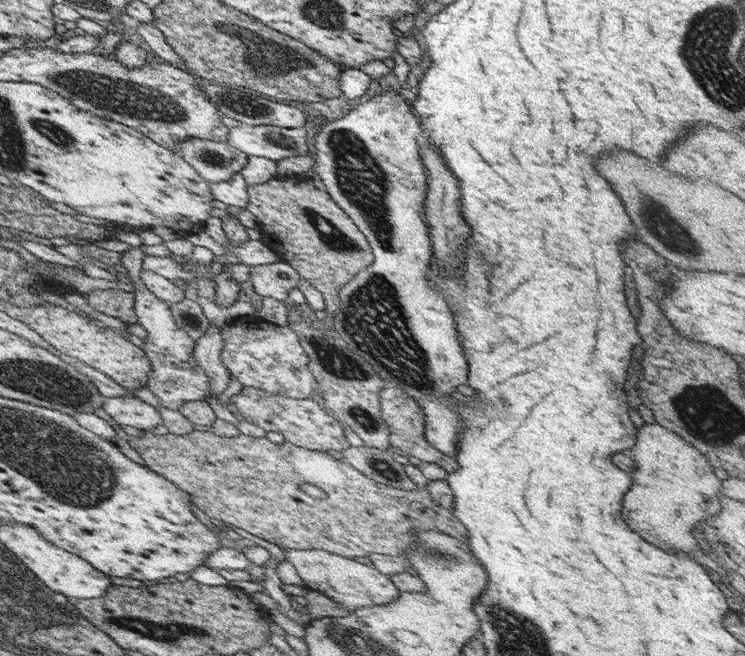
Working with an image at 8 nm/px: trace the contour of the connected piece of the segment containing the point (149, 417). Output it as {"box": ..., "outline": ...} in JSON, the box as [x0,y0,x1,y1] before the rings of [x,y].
{"box":[103,391,162,431],"outline":[[[131,391],[116,398],[106,397],[103,408],[117,424],[126,424],[141,431],[151,431],[162,424],[159,408],[140,400]]]}

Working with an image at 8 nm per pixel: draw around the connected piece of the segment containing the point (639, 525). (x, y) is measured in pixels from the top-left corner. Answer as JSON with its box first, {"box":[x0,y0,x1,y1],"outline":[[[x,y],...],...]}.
{"box":[622,423,729,584],"outline":[[[645,423],[638,430],[637,440],[631,448],[633,455],[632,460],[636,462],[636,472],[632,476],[632,488],[628,490],[626,498],[624,498],[624,514],[622,518],[626,520],[626,524],[644,540],[652,542],[654,546],[676,546],[676,548],[662,548],[670,554],[674,552],[684,552],[686,556],[690,556],[692,560],[696,560],[700,566],[708,566],[717,573],[725,574],[725,581],[728,584],[729,571],[727,568],[719,566],[710,556],[706,556],[706,552],[702,550],[702,546],[698,544],[694,530],[700,522],[704,522],[706,518],[712,518],[720,512],[720,499],[718,494],[722,492],[721,480],[714,474],[714,467],[708,462],[706,456],[702,456],[702,452],[692,445],[688,445],[683,439],[680,439],[675,433],[668,431],[664,426],[654,423]]]}

